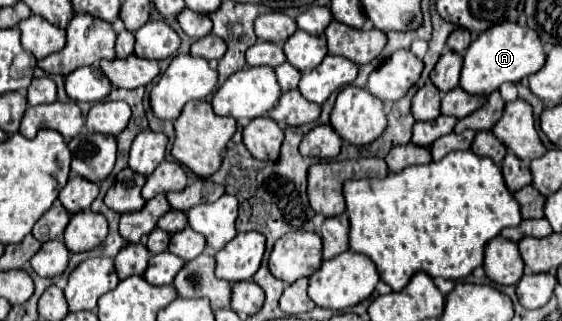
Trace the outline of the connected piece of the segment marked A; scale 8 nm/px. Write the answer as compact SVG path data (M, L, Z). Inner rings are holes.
M502 22L496 28L482 32L464 54L464 66L460 74L460 88L474 96L488 96L504 82L520 82L522 78L538 72L546 62L544 46L534 30L528 26Z

